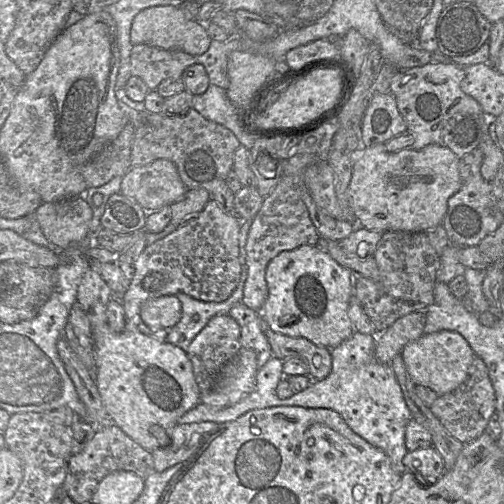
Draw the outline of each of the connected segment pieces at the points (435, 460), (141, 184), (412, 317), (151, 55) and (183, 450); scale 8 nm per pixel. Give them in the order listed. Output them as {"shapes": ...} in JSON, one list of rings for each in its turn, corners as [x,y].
{"shapes":[[[[433,446],[408,451],[402,462],[423,485],[436,483],[446,471],[442,457]]],[[[156,159],[145,165],[131,167],[122,176],[120,184],[120,193],[134,199],[144,209],[145,219],[147,215],[158,209],[181,200],[187,190],[177,166],[168,159]]],[[[425,311],[412,312],[397,319],[378,335],[375,349],[376,359],[381,363],[391,363],[408,343],[425,334],[425,324]]],[[[136,44],[130,53],[131,75],[140,77],[150,90],[155,90],[165,79],[180,78],[184,70],[196,64],[194,56],[183,51],[165,50],[158,47]]],[[[209,421],[177,424],[170,436],[166,433],[170,444],[152,452],[154,471],[162,472],[188,461],[219,428],[219,424]]]]}

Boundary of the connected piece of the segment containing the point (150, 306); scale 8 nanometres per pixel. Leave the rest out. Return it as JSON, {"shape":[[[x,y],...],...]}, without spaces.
{"shape":[[[165,295],[144,302],[141,306],[142,321],[152,330],[169,330],[181,319],[182,307],[176,295]]]}

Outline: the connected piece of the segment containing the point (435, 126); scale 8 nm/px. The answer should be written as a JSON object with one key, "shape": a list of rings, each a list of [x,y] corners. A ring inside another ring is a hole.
{"shape":[[[428,63],[423,66],[397,71],[391,79],[390,91],[394,94],[399,112],[407,129],[414,136],[412,149],[422,149],[430,144],[443,144],[442,129],[456,113],[481,115],[477,101],[461,89],[464,68],[455,63]]]}

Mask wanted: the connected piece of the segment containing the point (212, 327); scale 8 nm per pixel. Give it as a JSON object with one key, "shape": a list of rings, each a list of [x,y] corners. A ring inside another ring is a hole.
{"shape":[[[228,314],[212,317],[193,339],[186,354],[192,364],[200,399],[202,393],[209,392],[215,386],[222,369],[237,355],[240,348],[240,327]]]}

